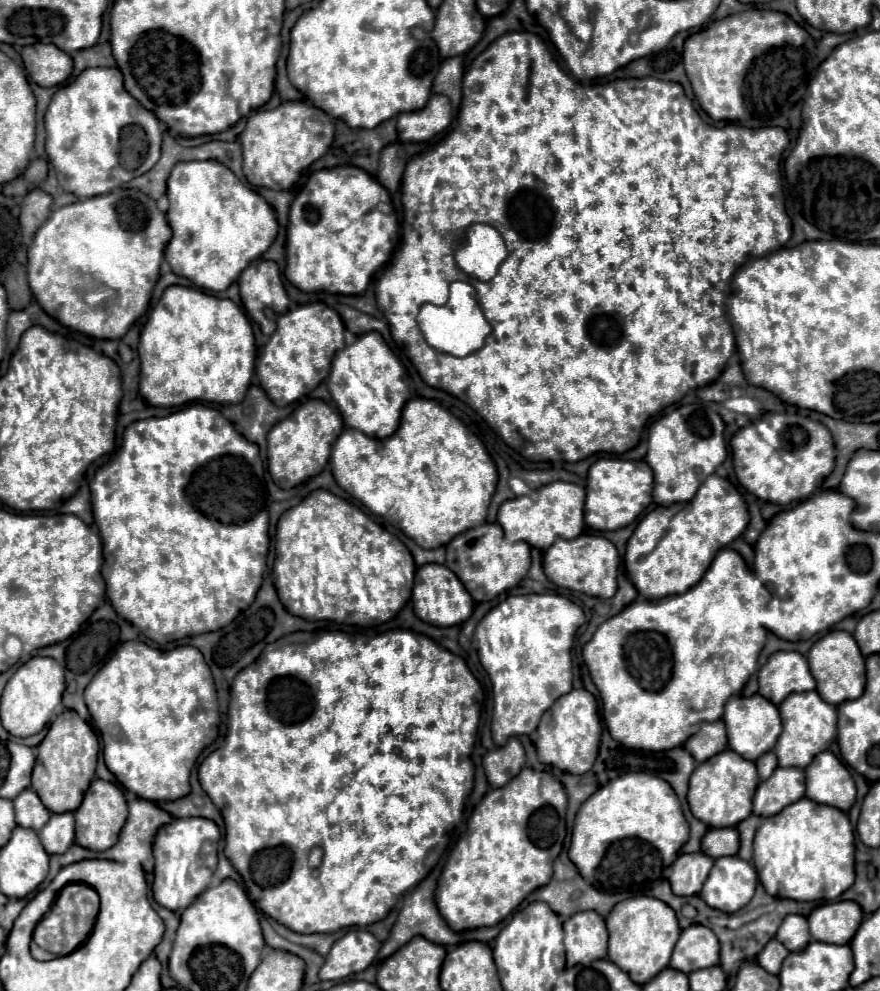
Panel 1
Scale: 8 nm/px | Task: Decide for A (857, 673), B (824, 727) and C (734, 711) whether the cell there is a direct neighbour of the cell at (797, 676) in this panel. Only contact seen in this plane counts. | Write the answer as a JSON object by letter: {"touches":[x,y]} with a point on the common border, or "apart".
{"A":{"touches":[810,672]},"B":{"touches":[795,692]},"C":{"touches":[767,699]}}

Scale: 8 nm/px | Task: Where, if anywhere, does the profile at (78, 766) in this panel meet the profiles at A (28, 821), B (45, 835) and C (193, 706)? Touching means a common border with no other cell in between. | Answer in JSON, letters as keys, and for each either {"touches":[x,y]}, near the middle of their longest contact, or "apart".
{"A":{"touches":[40,800]},"B":{"touches":[62,812]},"C":{"touches":[96,733]}}

